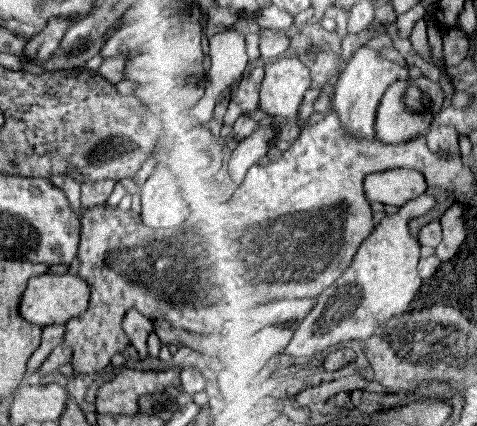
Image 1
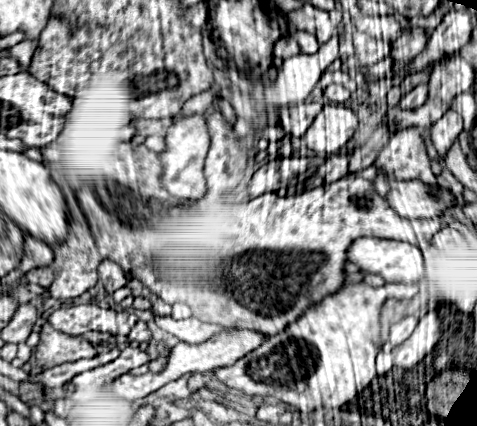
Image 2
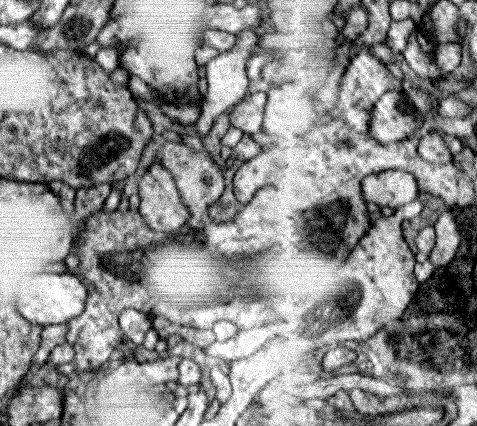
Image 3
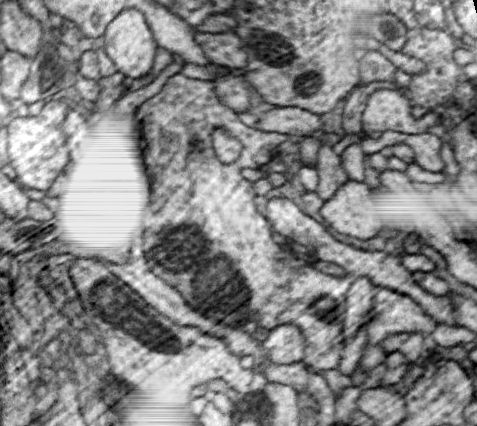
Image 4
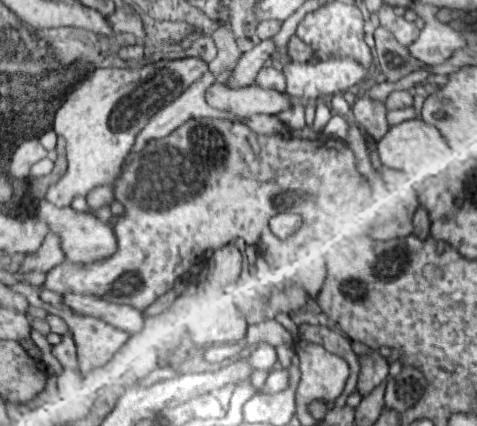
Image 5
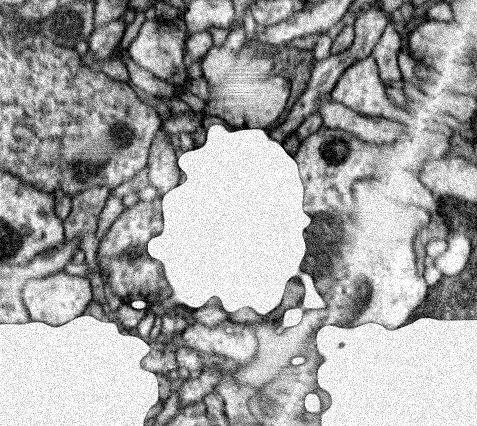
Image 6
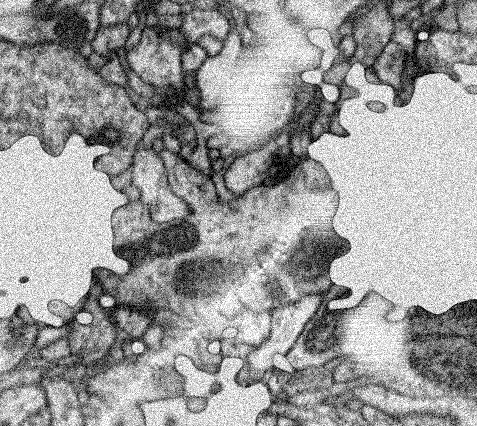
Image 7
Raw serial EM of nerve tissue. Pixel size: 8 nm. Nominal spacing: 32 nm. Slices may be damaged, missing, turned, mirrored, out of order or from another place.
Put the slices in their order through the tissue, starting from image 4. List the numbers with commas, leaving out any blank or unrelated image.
4, 5, 6, 7, 2, 3, 1

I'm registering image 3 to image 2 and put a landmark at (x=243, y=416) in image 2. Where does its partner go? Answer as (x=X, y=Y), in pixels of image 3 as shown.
(x=311, y=378)

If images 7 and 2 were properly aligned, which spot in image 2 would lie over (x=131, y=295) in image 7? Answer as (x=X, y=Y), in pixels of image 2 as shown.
(x=119, y=252)

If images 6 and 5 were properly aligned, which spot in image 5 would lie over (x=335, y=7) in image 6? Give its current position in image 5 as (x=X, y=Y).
(x=130, y=407)

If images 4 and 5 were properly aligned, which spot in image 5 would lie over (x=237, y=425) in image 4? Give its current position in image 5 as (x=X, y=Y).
(x=16, y=179)

